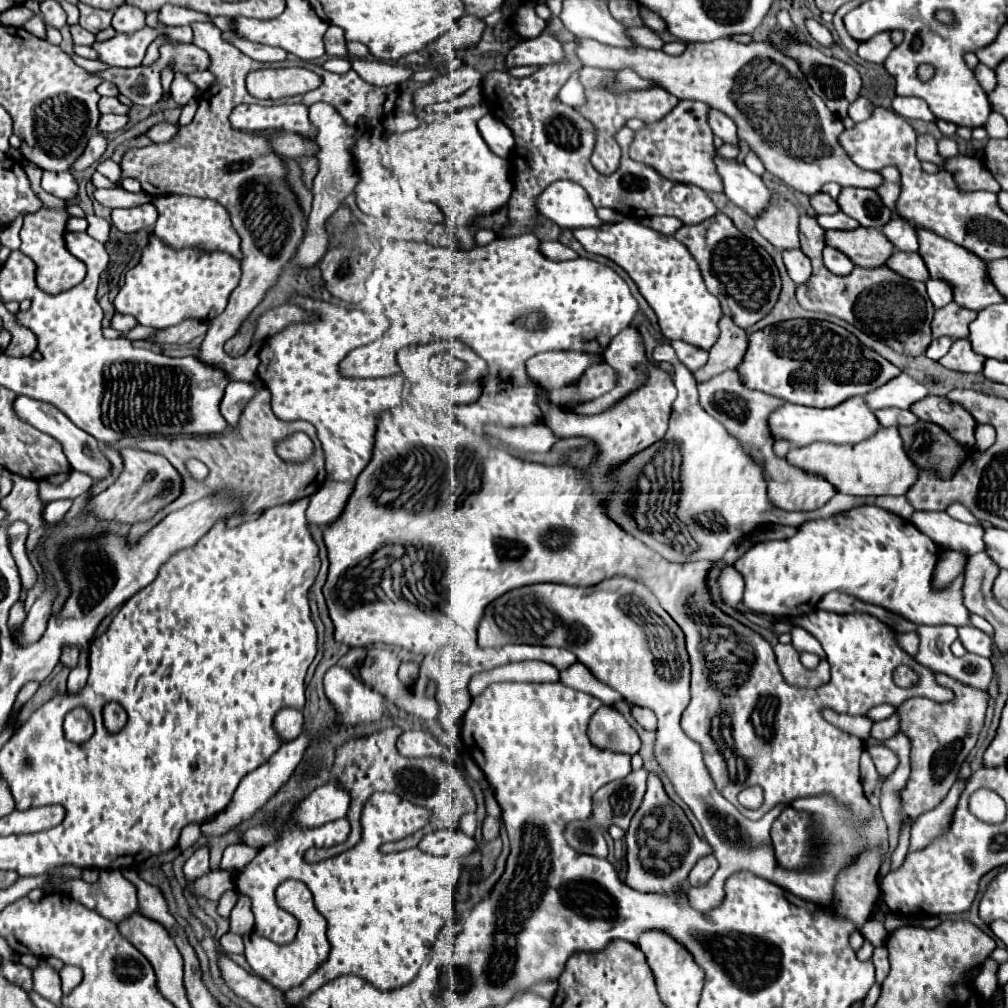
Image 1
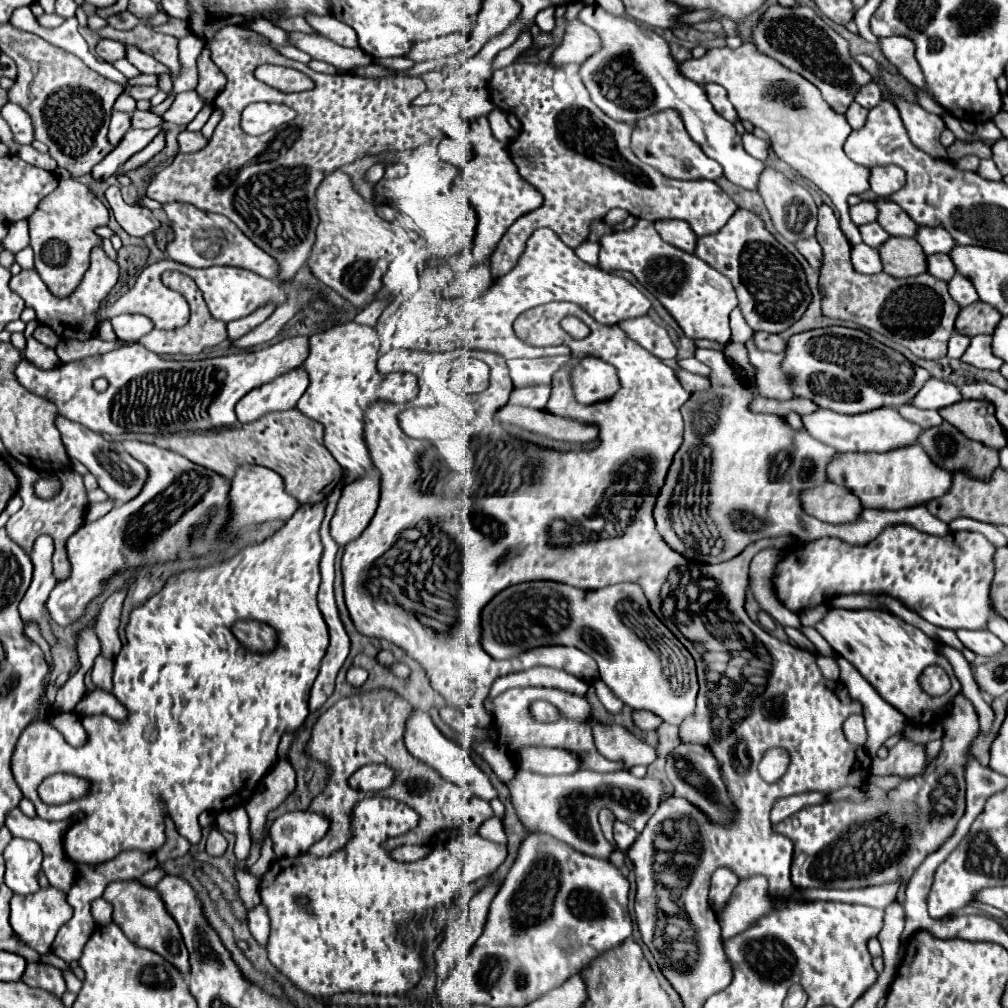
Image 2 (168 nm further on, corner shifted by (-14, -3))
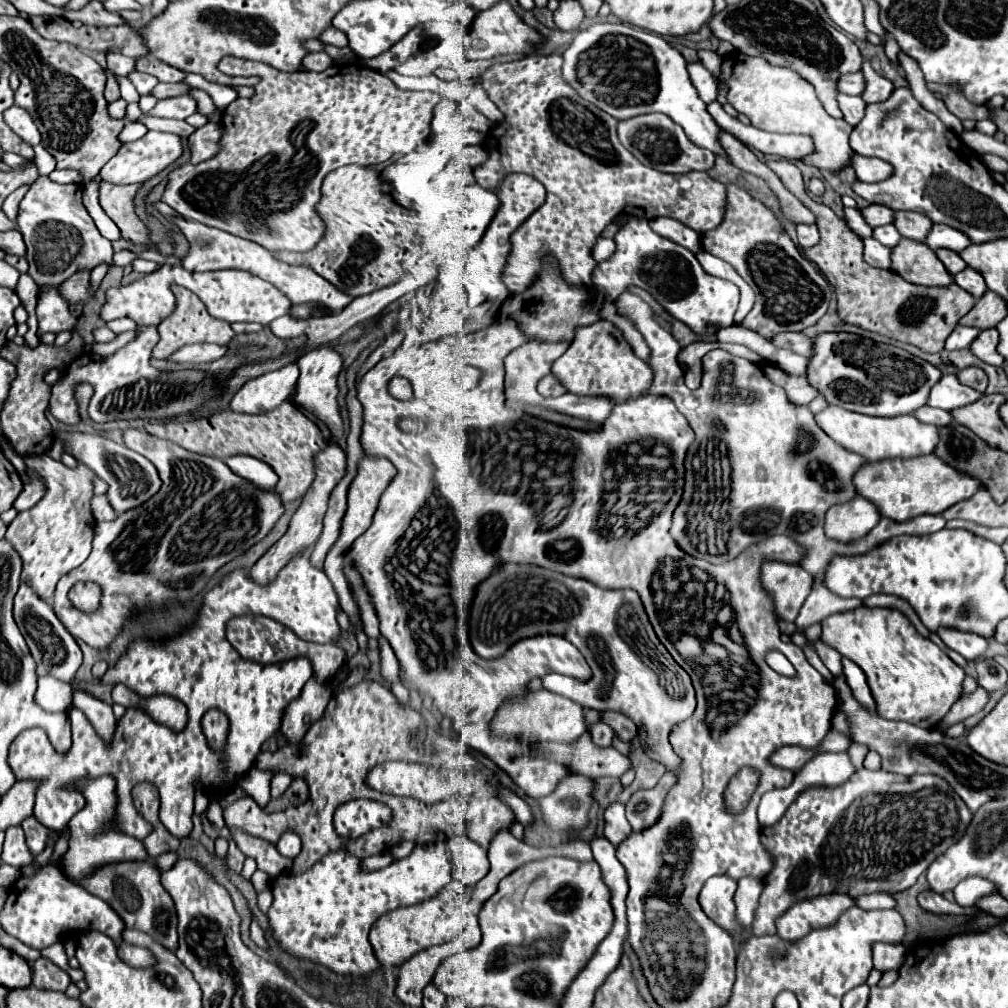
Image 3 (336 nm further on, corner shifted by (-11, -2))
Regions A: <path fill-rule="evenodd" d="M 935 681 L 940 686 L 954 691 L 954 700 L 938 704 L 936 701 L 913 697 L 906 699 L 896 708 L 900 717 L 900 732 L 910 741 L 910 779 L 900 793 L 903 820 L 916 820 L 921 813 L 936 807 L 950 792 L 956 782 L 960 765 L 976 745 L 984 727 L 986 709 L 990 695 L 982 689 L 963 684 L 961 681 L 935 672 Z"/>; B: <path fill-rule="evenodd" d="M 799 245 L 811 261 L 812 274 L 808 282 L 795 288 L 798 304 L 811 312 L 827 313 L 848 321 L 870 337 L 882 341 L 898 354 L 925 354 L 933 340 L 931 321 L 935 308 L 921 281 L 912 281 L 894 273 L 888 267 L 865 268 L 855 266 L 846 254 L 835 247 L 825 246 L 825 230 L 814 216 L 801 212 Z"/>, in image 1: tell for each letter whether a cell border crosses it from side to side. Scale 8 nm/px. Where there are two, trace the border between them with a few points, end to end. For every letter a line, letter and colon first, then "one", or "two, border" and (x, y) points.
A: one
B: two, border (824, 245), (822, 249), (822, 262), (832, 272), (844, 275), (855, 266)

